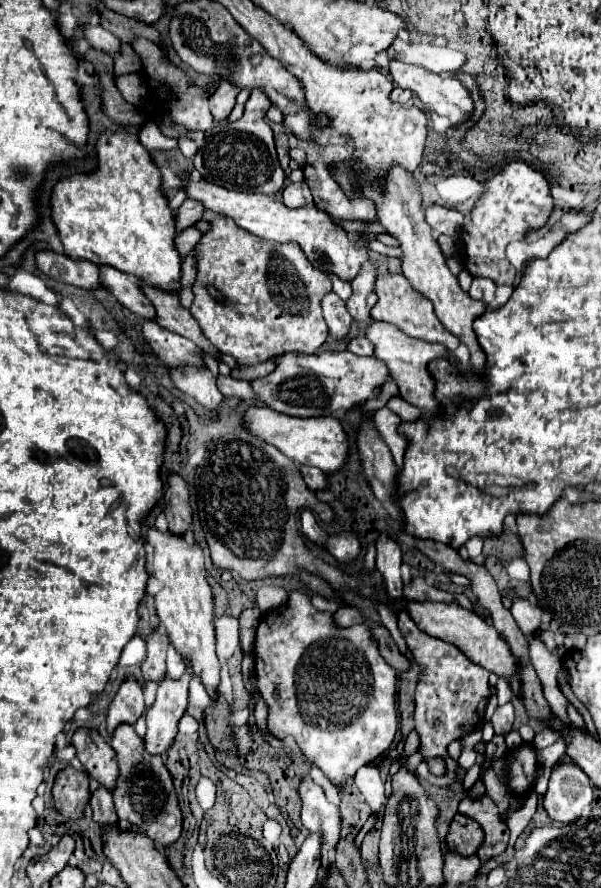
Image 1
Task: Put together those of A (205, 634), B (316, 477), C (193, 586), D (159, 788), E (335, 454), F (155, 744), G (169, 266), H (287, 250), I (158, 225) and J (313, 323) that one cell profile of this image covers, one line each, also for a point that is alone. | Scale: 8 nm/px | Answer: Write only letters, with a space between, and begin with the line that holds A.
A C
B
D
E
F
G I
H J

